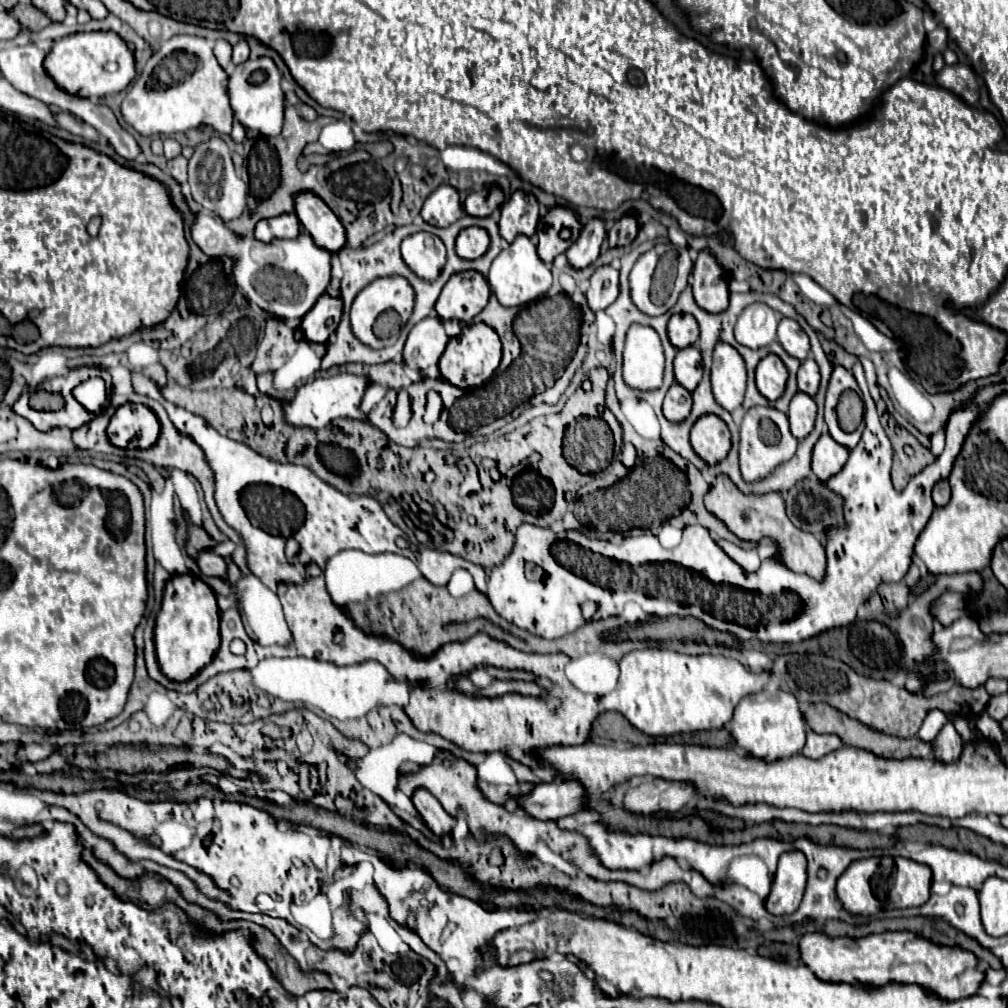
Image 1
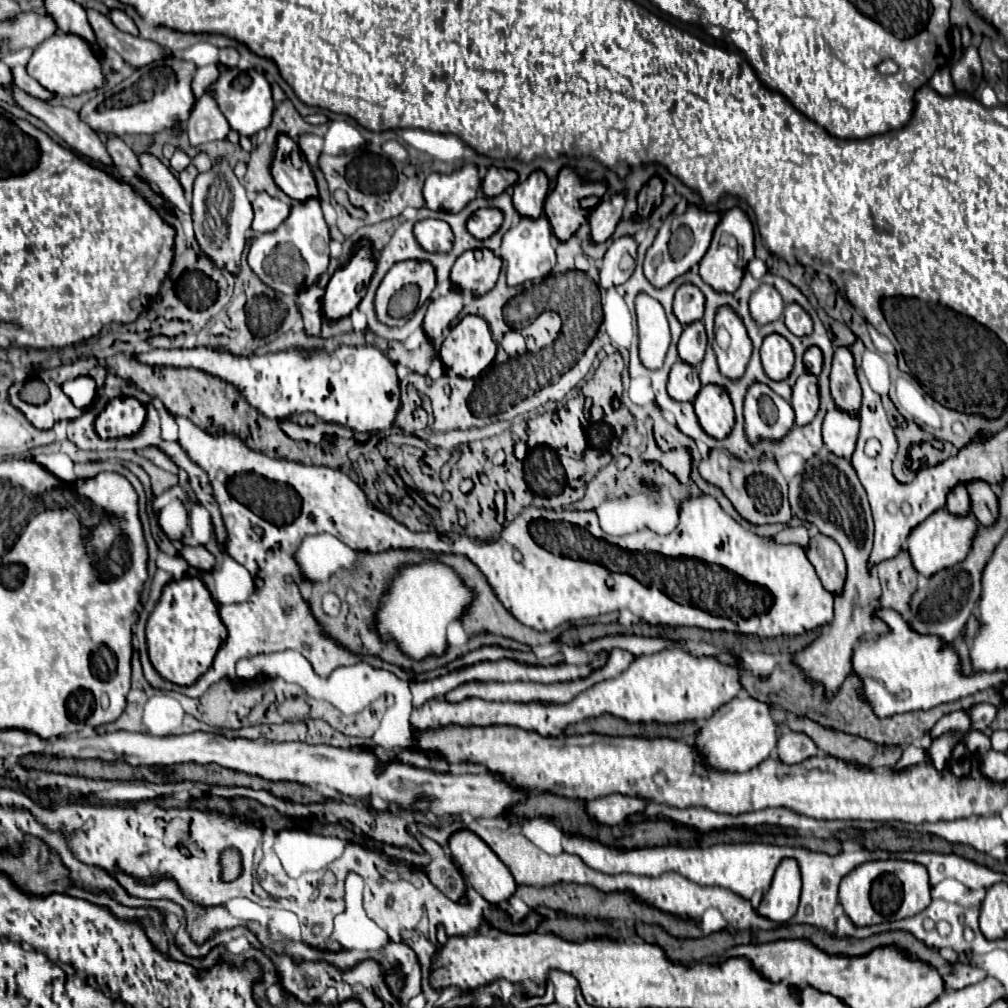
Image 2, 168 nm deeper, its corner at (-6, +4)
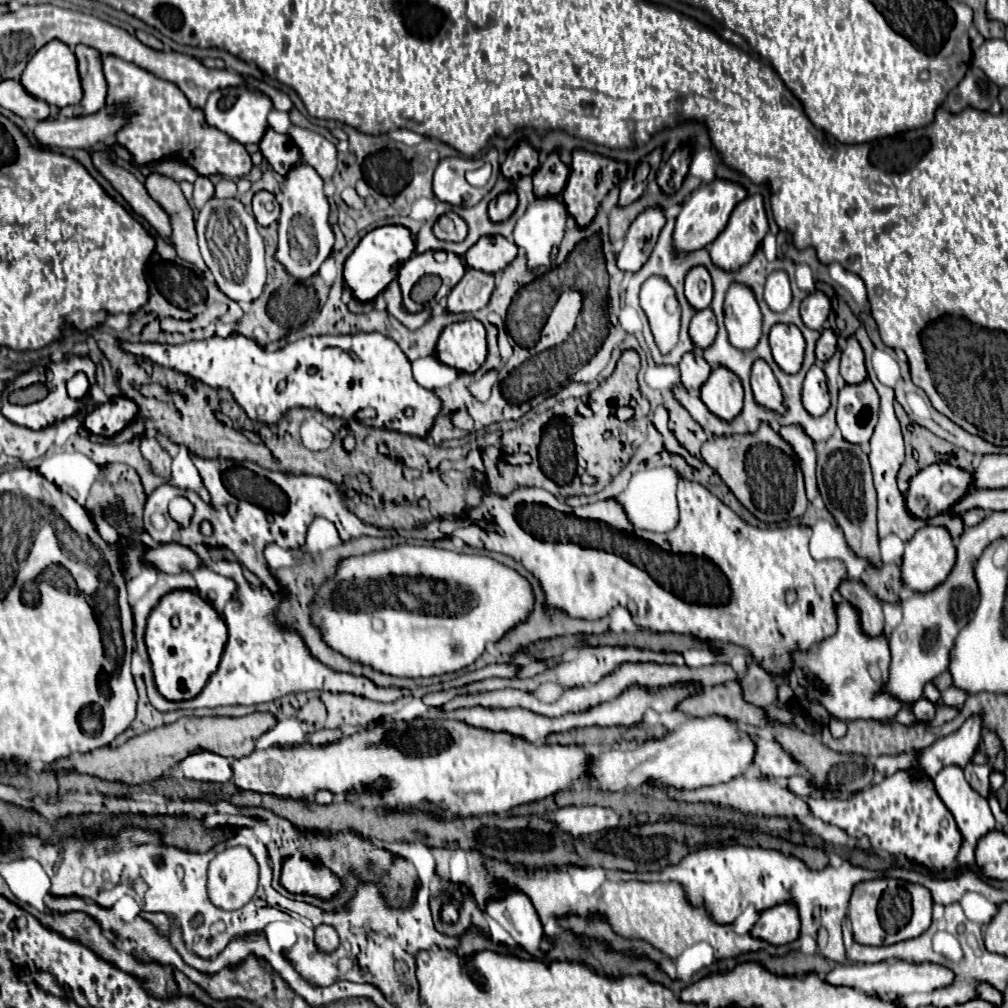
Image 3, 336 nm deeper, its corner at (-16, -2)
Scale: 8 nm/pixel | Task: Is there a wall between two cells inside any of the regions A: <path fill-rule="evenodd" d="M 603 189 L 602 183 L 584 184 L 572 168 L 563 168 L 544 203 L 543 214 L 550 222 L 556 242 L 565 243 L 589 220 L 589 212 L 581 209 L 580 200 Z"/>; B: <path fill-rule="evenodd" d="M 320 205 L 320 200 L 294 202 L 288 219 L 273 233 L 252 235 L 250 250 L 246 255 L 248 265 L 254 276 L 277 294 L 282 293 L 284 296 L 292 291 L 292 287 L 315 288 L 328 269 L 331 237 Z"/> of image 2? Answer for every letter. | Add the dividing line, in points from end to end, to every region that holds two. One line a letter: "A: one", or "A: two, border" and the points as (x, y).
A: one
B: one

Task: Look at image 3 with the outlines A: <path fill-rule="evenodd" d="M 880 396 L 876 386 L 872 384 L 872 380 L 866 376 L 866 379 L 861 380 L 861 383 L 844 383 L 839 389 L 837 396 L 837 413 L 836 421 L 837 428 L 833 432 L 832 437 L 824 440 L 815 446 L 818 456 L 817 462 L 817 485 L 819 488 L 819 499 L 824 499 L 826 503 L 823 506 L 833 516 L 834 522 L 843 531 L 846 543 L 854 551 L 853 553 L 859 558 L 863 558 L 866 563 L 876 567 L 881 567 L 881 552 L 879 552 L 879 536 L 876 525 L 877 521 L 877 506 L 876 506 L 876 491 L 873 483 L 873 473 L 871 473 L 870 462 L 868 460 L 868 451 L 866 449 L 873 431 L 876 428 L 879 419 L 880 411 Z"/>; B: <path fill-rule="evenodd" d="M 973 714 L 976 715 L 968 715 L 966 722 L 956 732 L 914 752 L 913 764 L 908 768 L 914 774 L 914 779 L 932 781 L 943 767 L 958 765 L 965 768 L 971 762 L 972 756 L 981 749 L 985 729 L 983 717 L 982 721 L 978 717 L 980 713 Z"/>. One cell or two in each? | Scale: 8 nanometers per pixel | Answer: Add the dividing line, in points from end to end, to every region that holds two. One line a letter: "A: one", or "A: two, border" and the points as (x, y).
A: two, border (838, 428), (848, 441), (863, 446)
B: one

